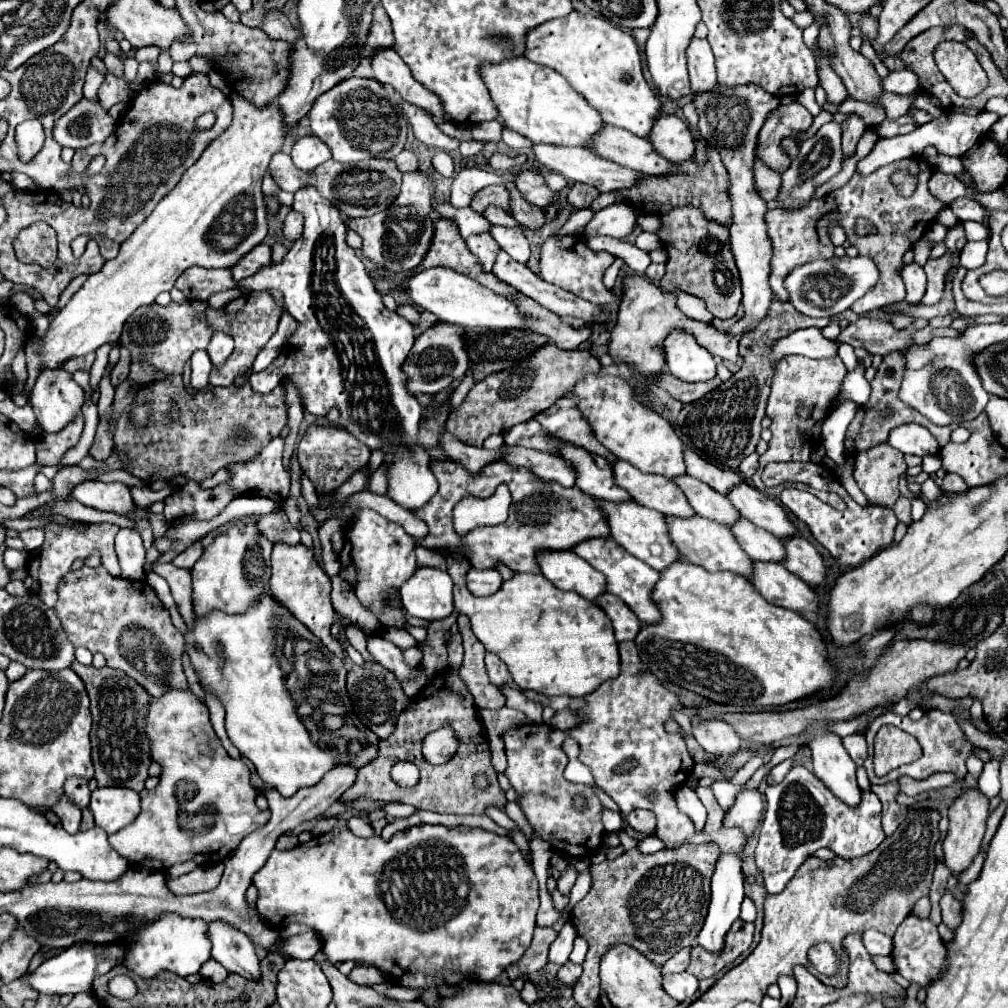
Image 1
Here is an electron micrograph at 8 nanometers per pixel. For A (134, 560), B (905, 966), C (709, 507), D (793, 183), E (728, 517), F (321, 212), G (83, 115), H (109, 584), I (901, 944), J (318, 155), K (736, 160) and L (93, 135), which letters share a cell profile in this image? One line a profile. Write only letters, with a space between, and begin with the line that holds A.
A
B I
C E
D
F
G L
H
J
K

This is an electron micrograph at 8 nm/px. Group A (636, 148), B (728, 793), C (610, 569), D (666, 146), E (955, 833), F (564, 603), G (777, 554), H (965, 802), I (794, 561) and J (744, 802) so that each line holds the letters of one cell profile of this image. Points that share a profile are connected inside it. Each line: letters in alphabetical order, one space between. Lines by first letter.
A
B
C
D
E H
F
G
I
J

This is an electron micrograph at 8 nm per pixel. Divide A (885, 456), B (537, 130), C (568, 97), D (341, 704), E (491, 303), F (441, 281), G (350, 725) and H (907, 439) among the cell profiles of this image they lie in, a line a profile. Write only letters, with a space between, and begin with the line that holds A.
A
B C
D G
E F
H

